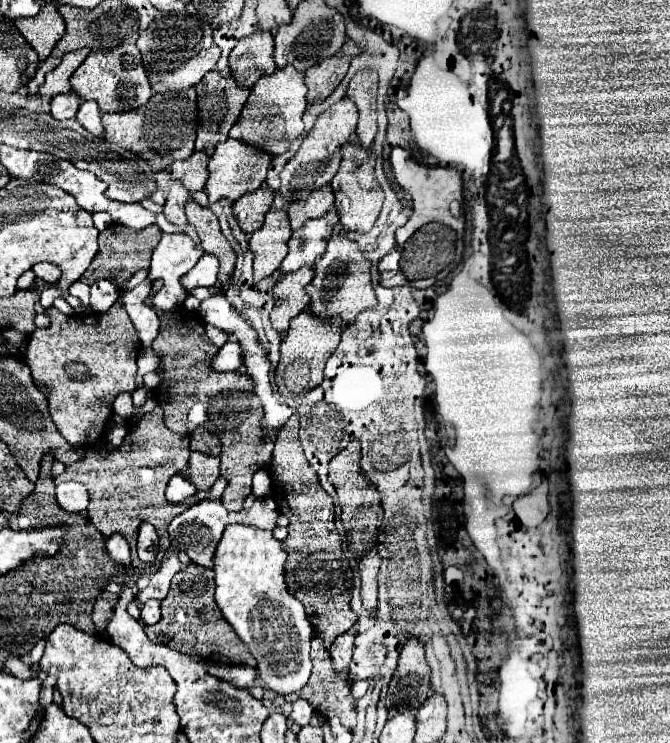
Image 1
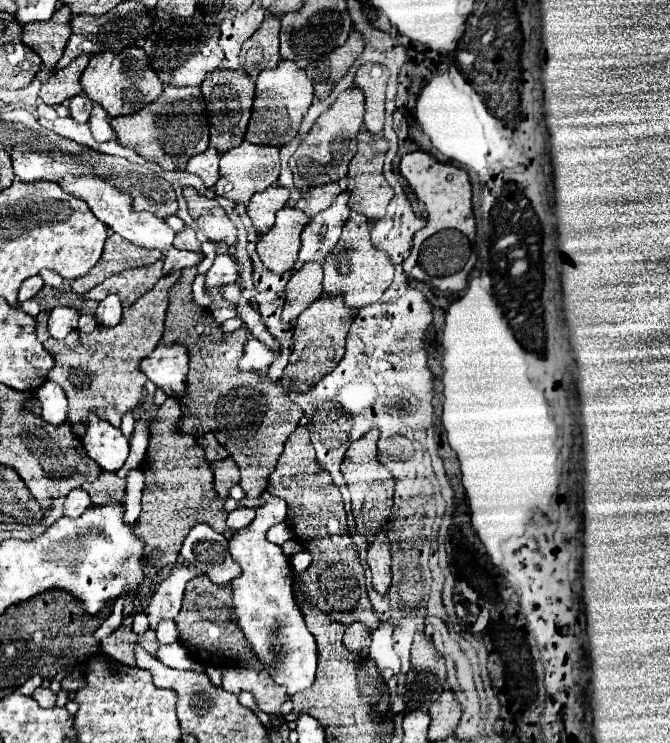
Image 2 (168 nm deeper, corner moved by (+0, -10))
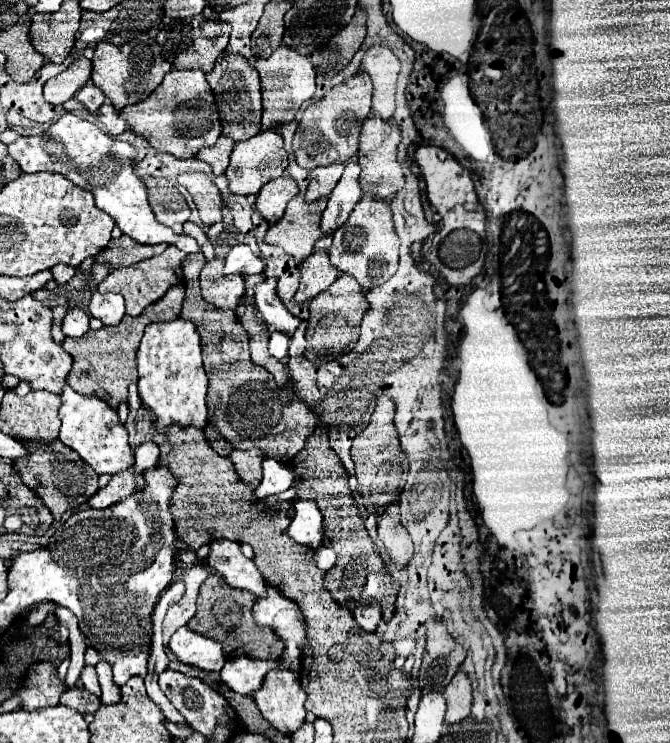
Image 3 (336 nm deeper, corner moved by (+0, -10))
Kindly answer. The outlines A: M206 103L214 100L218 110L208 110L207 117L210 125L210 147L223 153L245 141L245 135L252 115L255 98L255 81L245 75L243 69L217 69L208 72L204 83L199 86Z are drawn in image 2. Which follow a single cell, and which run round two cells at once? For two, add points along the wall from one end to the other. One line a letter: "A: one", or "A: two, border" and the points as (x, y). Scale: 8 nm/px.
A: one

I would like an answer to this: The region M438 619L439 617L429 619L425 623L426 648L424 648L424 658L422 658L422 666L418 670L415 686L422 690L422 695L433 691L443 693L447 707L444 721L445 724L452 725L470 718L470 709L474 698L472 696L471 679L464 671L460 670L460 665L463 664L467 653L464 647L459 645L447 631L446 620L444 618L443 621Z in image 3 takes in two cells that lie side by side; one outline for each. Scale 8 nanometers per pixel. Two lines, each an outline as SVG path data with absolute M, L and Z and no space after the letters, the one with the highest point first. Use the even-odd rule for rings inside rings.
M429 619L425 623L426 648L415 682L422 695L433 691L443 693L467 656L464 647L447 631L446 620L438 619Z
M457 671L450 684L444 689L443 695L447 707L444 715L445 724L452 725L470 718L474 698L471 679L464 671Z

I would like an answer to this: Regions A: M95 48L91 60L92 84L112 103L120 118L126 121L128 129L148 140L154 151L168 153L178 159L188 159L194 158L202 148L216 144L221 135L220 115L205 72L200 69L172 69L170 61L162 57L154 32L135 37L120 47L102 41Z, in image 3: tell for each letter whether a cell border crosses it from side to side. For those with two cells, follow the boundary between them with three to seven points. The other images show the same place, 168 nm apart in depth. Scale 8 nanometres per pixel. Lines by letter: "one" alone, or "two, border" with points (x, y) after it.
A: two, border (172, 69), (143, 99), (124, 107), (118, 112)

